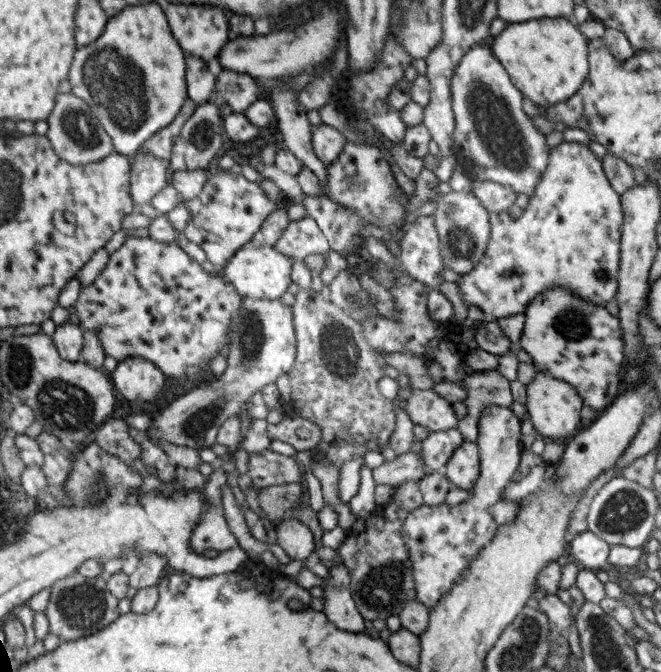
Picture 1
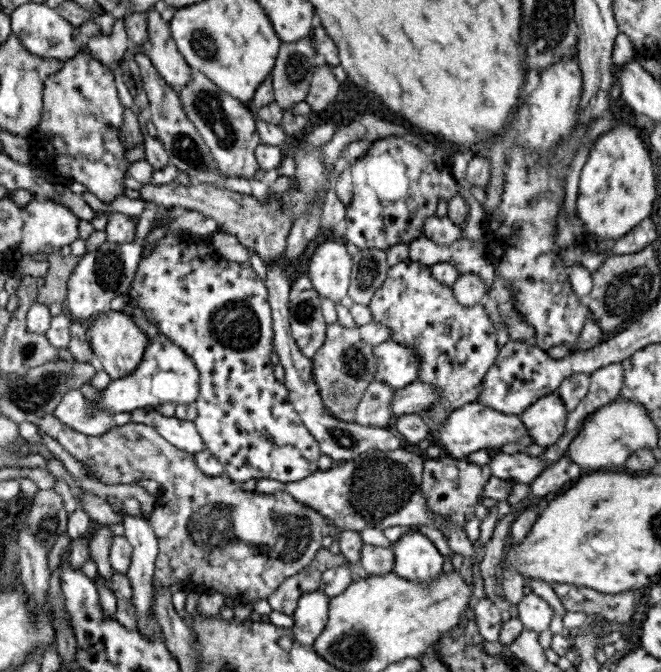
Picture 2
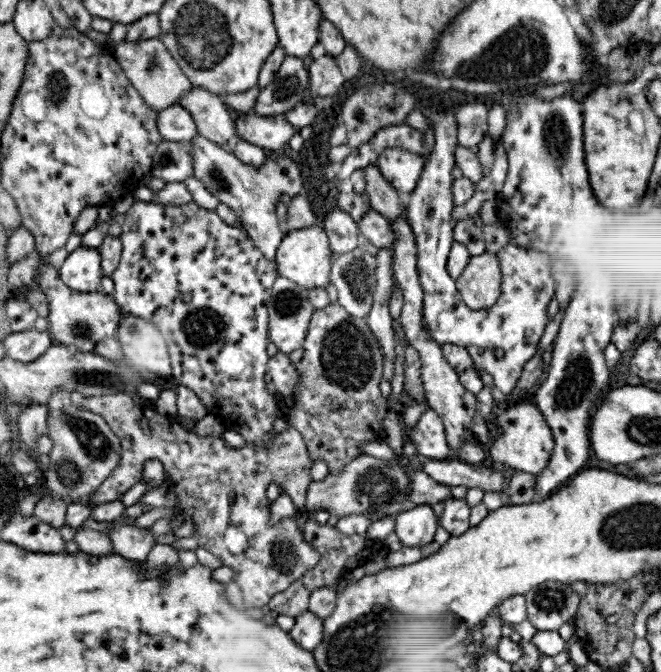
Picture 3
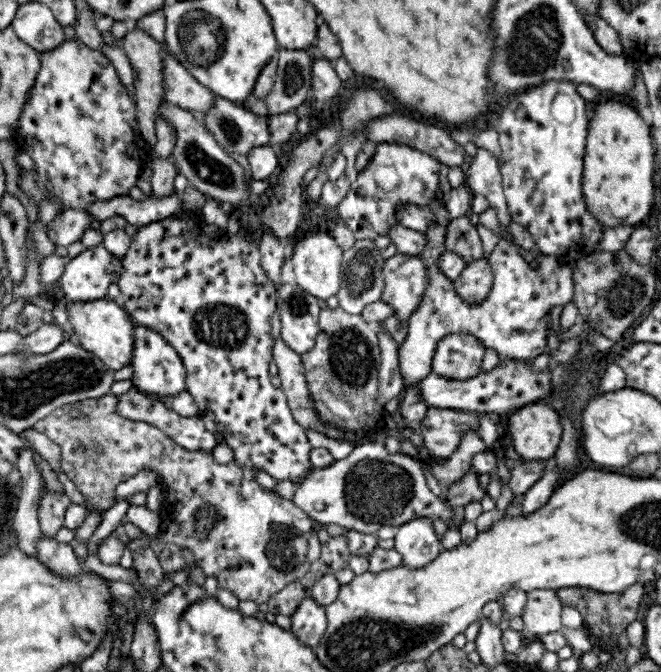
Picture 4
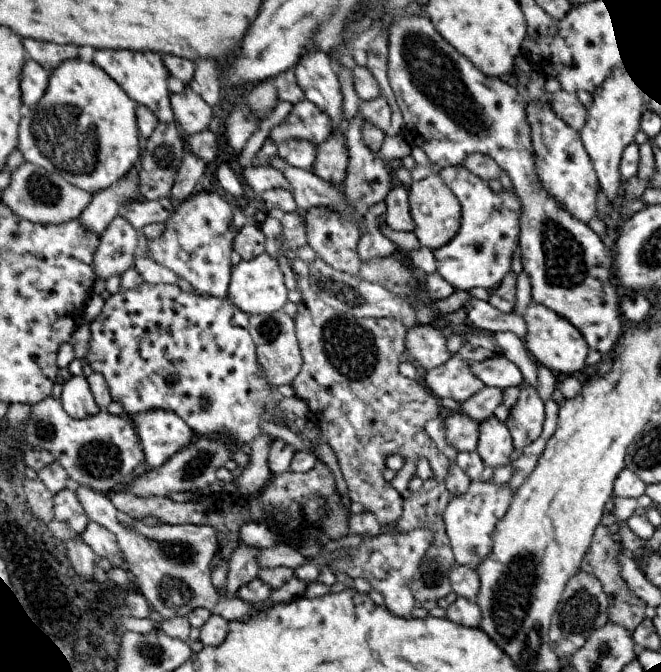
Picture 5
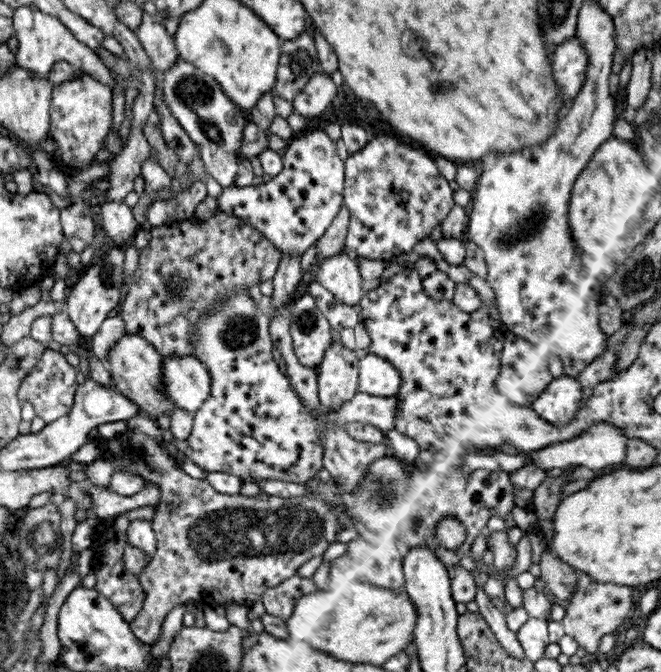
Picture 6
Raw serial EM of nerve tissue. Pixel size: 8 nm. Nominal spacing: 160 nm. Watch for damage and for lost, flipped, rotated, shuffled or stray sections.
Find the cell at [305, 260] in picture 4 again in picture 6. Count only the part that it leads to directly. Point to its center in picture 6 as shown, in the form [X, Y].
[340, 274]

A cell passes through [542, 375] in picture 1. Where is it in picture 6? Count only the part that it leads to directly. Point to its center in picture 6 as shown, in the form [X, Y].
[557, 404]

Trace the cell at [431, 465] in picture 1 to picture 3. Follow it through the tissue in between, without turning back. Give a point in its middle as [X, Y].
[448, 472]

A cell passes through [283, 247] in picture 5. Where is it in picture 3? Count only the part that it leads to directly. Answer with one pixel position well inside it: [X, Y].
[374, 227]

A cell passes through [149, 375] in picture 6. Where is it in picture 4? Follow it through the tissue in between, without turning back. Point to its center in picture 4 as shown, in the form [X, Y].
[102, 327]

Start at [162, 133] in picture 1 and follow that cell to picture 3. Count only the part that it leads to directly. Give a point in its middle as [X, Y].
[174, 124]

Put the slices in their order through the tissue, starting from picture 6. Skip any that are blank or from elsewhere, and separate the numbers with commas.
6, 2, 4, 3, 5, 1

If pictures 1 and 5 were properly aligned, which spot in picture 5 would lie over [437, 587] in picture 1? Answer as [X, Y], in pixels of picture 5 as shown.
[488, 559]

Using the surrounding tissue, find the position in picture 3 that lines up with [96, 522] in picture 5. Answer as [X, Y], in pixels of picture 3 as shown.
[34, 378]

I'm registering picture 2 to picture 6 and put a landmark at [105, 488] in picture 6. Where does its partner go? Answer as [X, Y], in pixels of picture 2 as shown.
[108, 484]

